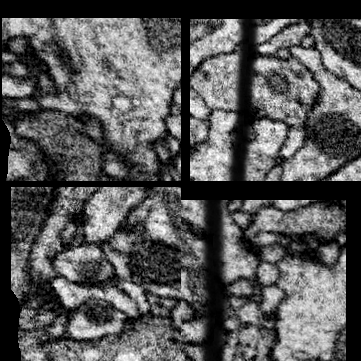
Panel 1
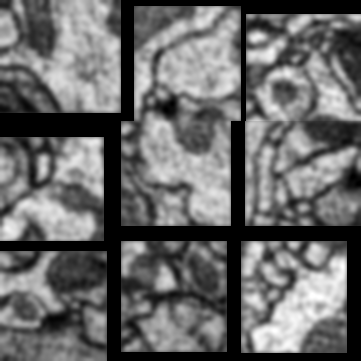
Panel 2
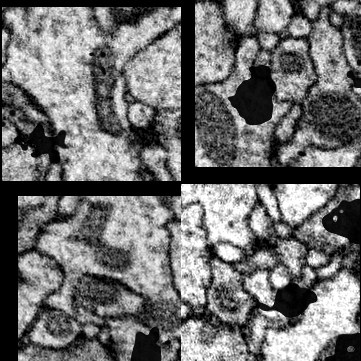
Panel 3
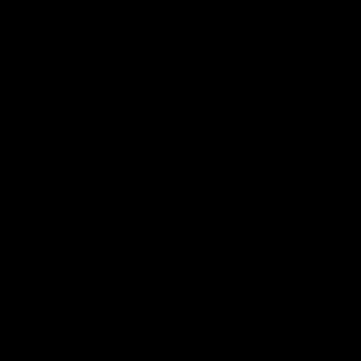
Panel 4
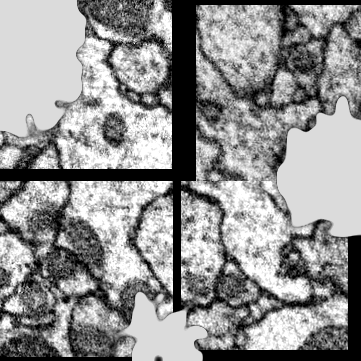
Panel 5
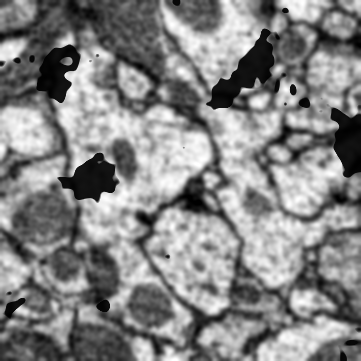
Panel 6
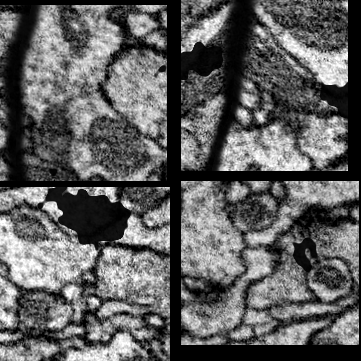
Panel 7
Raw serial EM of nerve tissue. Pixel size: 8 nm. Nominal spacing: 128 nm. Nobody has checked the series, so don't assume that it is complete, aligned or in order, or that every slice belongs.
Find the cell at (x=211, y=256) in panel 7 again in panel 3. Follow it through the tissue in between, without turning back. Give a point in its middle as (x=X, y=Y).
(x=239, y=5)

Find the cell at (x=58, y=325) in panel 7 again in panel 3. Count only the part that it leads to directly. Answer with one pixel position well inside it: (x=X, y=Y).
(x=229, y=302)

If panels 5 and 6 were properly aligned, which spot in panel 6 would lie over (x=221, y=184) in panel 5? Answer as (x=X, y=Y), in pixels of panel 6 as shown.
(x=235, y=195)

